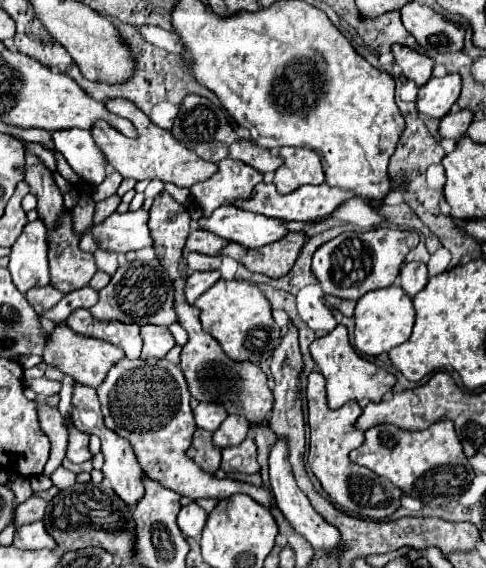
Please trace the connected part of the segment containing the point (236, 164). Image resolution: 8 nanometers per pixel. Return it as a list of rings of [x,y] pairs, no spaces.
[[[224,159],[218,163],[218,171],[208,181],[190,187],[190,195],[202,209],[202,217],[210,217],[210,213],[220,205],[234,205],[236,199],[250,199],[260,181],[262,173],[254,167],[242,161]]]

